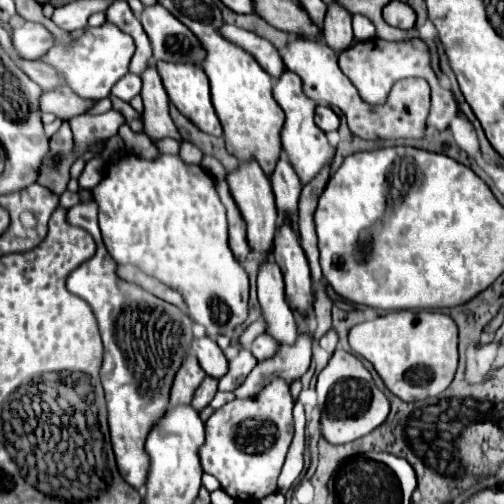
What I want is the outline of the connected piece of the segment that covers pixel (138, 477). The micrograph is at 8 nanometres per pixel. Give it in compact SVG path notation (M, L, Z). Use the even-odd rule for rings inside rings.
M94 200L72 206L68 210L68 222L88 230L96 242L96 254L88 262L82 262L72 276L68 276L66 286L72 294L84 298L96 314L104 342L100 378L108 402L112 448L120 476L124 476L124 480L138 490L142 484L146 484L150 464L144 442L152 424L156 424L156 420L160 420L160 416L164 416L168 410L172 380L184 362L184 356L190 354L194 322L174 304L168 304L138 284L120 280L116 276L118 264L104 248L98 228L98 204Z

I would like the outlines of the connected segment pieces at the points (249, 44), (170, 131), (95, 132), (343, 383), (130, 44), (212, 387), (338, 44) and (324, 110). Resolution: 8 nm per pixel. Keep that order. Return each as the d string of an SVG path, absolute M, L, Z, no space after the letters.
M222 24L220 28L220 36L224 36L226 40L234 42L236 46L244 48L248 54L252 54L256 58L256 62L274 78L278 78L284 70L284 62L278 54L278 50L262 36L250 32L250 30L244 30L244 28L238 28L238 26L232 26L232 24Z
M148 66L148 70L142 74L142 100L144 100L144 132L154 140L162 138L174 138L180 140L180 134L170 118L170 100L162 86L162 80L154 66Z
M108 110L104 114L82 114L70 118L70 126L76 138L76 156L82 156L90 150L90 146L98 142L106 142L108 138L118 134L120 124L124 124L124 116L116 110Z
M336 348L328 366L318 374L316 392L322 408L322 434L330 444L346 444L366 436L378 428L390 412L388 398L376 388L370 372L354 354L342 348Z
M106 22L98 28L86 28L86 34L76 38L72 46L64 48L62 44L56 44L42 60L52 64L78 96L100 100L110 96L110 88L128 72L134 50L134 40L128 34L120 32L114 24Z
M206 376L204 378L204 382L200 384L200 388L196 390L196 394L194 394L194 400L192 400L192 408L196 408L198 412L202 412L210 402L212 402L212 398L214 398L214 394L218 392L218 380L214 380L214 378L210 378L210 376Z
M336 2L328 4L326 22L324 22L324 42L340 54L342 50L348 50L354 42L352 34L352 16L340 8Z
M318 106L318 108L316 108L316 124L318 124L324 132L330 132L330 130L338 130L340 120L338 120L338 116L334 114L332 108L328 108L328 106Z

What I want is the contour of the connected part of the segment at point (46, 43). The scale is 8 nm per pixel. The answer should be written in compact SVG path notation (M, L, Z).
M26 22L24 26L16 28L12 32L12 40L14 48L26 60L38 60L40 56L44 56L44 52L48 52L48 48L56 44L54 36L42 24L36 22Z

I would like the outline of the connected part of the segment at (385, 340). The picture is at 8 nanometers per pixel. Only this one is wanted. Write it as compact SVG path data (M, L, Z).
M426 310L390 312L354 326L348 340L352 350L374 366L388 390L404 402L416 402L444 392L458 368L458 328L446 314Z

